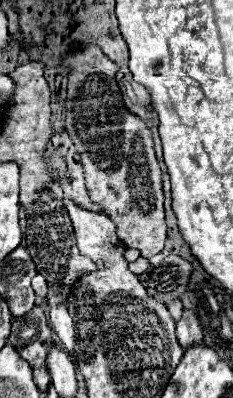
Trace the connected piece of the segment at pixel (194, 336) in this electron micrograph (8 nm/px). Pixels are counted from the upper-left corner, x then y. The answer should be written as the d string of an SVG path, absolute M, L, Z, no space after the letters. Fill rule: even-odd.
M183 310L183 316L177 322L177 338L179 338L179 344L183 350L187 350L191 346L199 346L203 342L203 328L201 328L201 322L195 312Z

